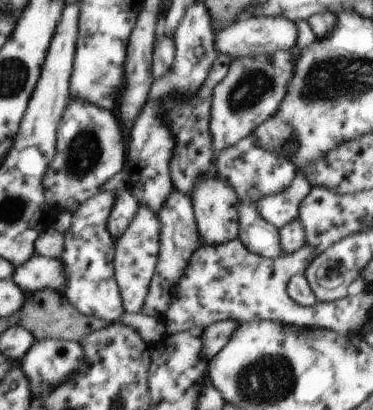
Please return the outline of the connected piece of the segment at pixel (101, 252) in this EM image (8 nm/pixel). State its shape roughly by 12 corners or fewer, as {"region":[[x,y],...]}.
{"region":[[116,193],[72,215],[63,295],[108,323],[125,313],[107,229]]}

